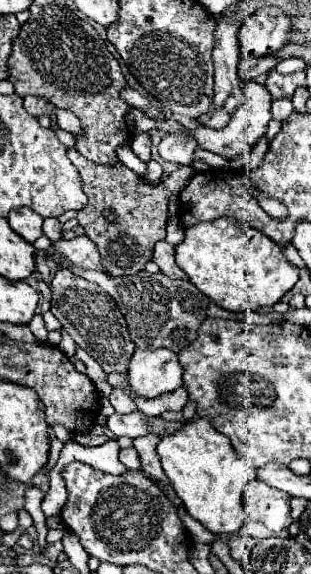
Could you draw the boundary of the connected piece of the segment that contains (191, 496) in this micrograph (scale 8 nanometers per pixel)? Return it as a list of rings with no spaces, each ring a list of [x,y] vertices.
[[[194,417],[178,431],[164,433],[158,443],[158,455],[176,495],[182,499],[188,513],[208,531],[226,537],[244,525],[246,513],[242,491],[248,481],[256,479],[256,469],[236,457],[228,437],[212,427],[210,417]]]

